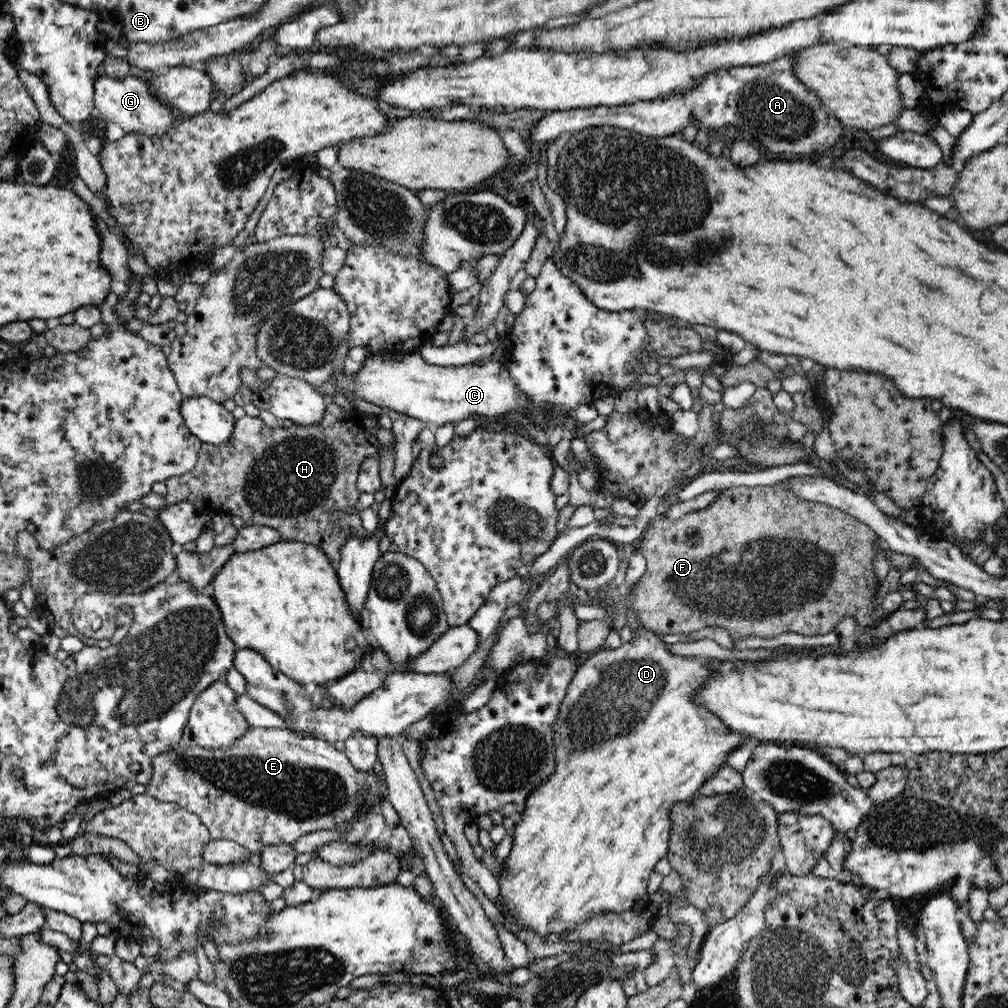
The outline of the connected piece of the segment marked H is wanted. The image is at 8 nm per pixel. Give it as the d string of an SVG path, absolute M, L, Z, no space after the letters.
M328 402L326 405L325 413L323 414L320 422L301 425L294 424L288 428L285 427L270 427L260 417L252 417L245 415L235 420L232 436L229 441L222 444L208 444L202 443L199 450L199 457L195 467L186 474L178 475L172 478L168 478L165 481L167 488L166 494L164 494L165 501L168 505L189 502L192 503L201 512L206 514L212 513L227 513L231 516L240 516L246 526L266 526L276 529L280 536L283 536L285 540L300 541L311 545L320 547L320 550L324 551L324 554L328 556L331 562L338 562L341 559L341 548L344 546L344 542L349 535L352 535L352 531L349 534L348 530L340 529L337 527L336 510L346 508L347 506L358 507L358 497L360 493L356 490L357 476L359 473L359 464L366 457L378 457L379 450L384 447L395 448L395 436L391 429L383 429L378 423L378 417L376 415L364 413L359 411L355 407L350 410L341 409L336 403Z

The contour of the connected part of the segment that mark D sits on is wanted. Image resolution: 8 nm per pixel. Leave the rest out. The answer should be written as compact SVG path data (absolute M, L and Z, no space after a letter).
M628 608L628 618L626 625L634 629L636 636L630 641L622 643L618 648L606 649L601 648L579 666L572 677L572 682L566 690L564 702L558 705L558 718L554 724L554 761L556 766L554 772L542 783L537 786L525 800L524 810L517 817L518 824L514 828L514 835L511 849L508 857L503 862L501 873L497 876L500 885L501 904L503 908L511 914L511 918L517 924L519 930L519 939L524 941L526 930L533 930L540 936L560 936L562 932L568 930L576 930L576 926L580 922L586 922L588 918L592 918L592 914L598 912L624 912L624 910L637 908L639 902L646 894L646 886L648 878L654 870L654 865L658 860L662 860L667 856L669 849L669 838L672 833L672 816L671 808L674 803L689 803L699 794L699 788L716 772L718 768L724 768L724 764L728 762L728 754L732 750L736 750L738 746L742 746L749 737L738 731L730 731L718 717L710 714L702 705L694 703L694 696L708 682L709 676L713 675L713 668L717 667L720 662L728 664L716 659L708 659L706 662L699 662L694 657L680 657L673 655L666 648L666 643L660 641L658 634L646 629L643 624L638 622L636 612L633 608Z

